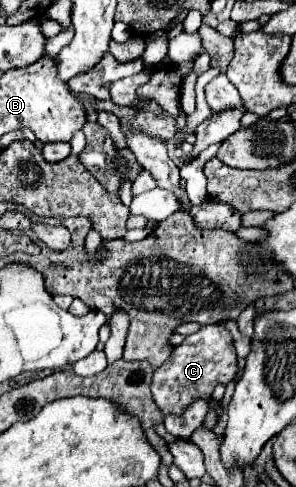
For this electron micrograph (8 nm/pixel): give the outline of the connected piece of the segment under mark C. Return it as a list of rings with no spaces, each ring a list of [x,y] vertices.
[[[206,324],[196,334],[186,336],[180,346],[174,348],[170,360],[166,360],[152,378],[152,396],[164,414],[180,414],[194,398],[210,398],[218,382],[228,384],[238,372],[236,350],[232,336],[224,324]]]

